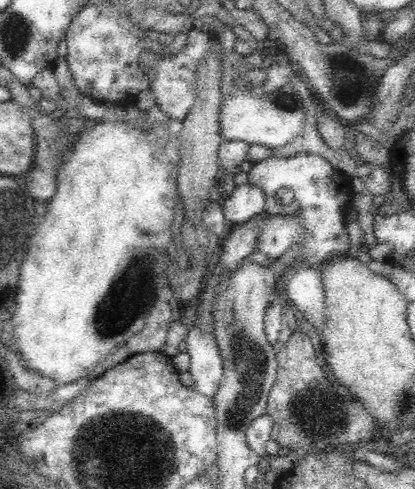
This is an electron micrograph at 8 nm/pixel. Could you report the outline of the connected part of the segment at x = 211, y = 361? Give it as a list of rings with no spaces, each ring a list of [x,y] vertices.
[[[197,325],[189,327],[185,338],[190,355],[189,372],[193,389],[213,397],[223,375],[222,357],[213,334],[206,334]]]

